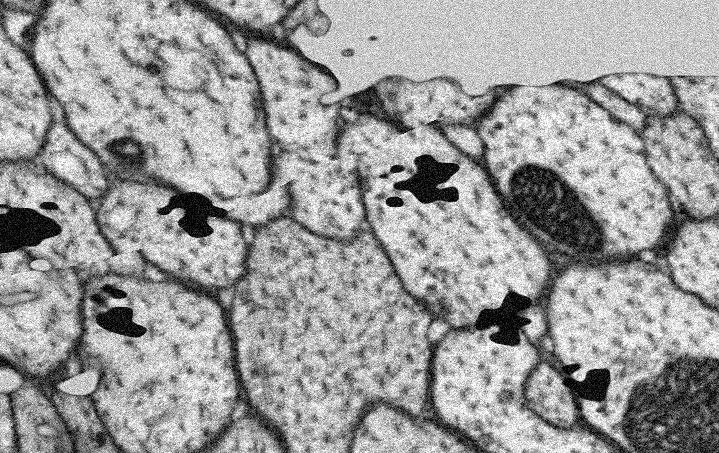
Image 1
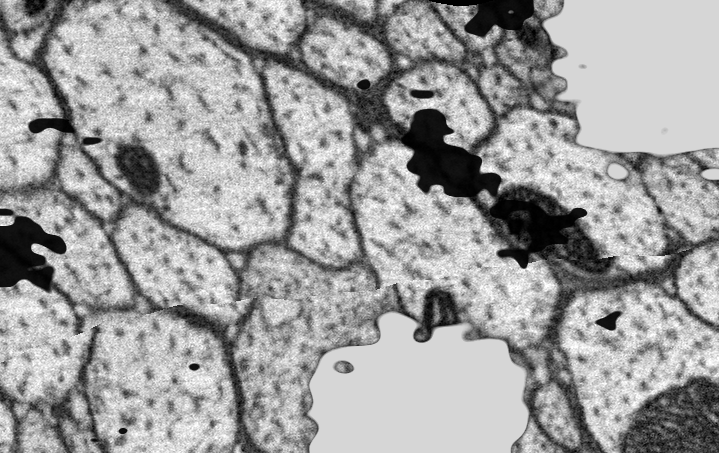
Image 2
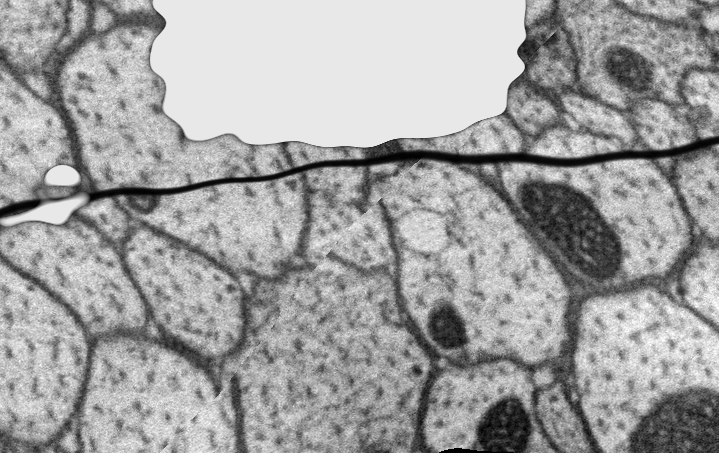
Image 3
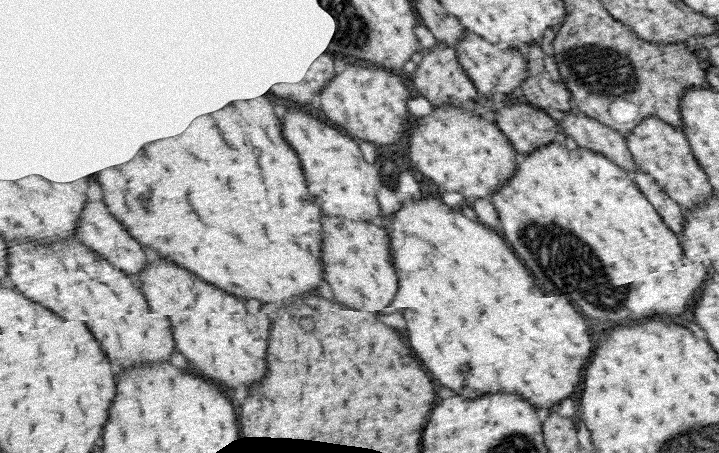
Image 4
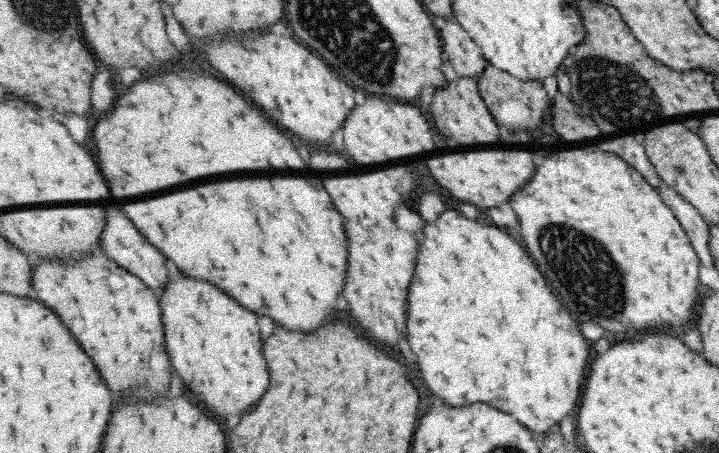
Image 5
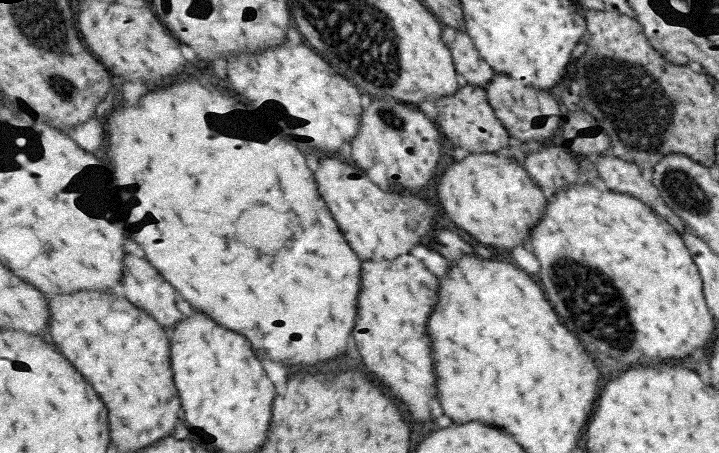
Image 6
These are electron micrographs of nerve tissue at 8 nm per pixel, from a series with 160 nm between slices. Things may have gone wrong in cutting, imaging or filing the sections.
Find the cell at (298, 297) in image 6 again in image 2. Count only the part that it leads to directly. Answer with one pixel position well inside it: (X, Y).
(178, 118)

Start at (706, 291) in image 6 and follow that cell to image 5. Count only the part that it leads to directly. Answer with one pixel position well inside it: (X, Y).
(689, 219)

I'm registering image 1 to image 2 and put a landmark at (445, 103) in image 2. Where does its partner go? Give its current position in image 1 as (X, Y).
(442, 106)

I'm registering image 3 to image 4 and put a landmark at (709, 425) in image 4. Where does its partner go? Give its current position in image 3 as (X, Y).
(707, 414)

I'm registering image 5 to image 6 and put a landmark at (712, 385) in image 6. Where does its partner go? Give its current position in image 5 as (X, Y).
(711, 378)

